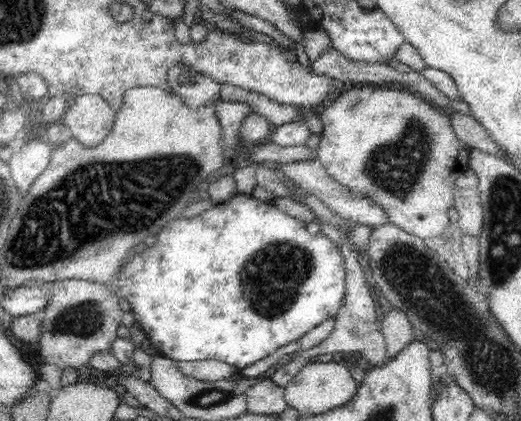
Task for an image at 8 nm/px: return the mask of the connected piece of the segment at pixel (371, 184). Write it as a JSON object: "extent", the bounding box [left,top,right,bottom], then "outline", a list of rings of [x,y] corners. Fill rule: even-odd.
{"extent":[316,85,466,239],"outline":[[[363,85],[355,86],[353,89],[339,96],[328,108],[321,114],[322,129],[320,134],[320,142],[317,145],[316,158],[327,169],[328,175],[338,185],[345,187],[352,193],[359,193],[365,197],[371,205],[379,207],[386,216],[387,222],[395,225],[398,229],[417,237],[418,239],[428,239],[428,237],[443,236],[444,231],[449,225],[449,209],[454,206],[455,181],[458,174],[463,170],[458,165],[459,149],[466,148],[464,143],[455,133],[450,118],[439,109],[433,108],[430,103],[409,91],[398,91],[391,87],[376,88],[373,86]]]}

